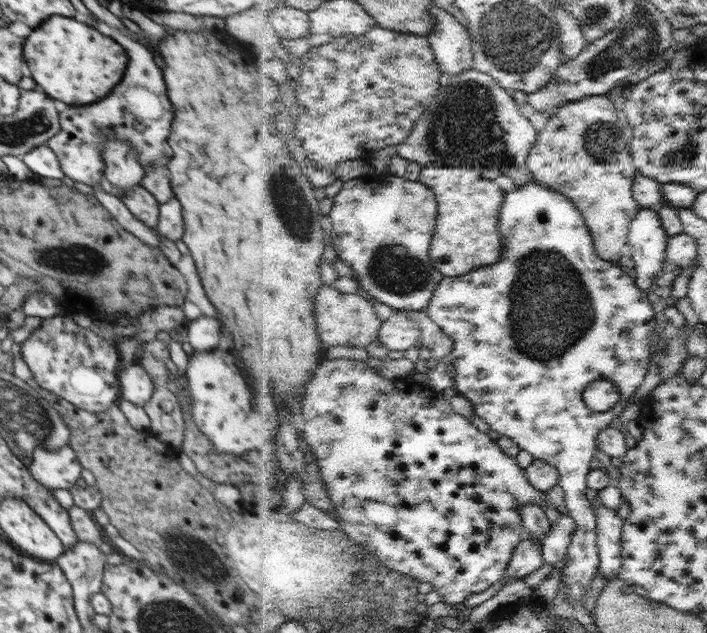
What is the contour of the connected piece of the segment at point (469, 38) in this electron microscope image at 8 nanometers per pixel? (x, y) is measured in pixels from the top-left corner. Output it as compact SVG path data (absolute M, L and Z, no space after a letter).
M437 4L433 6L433 12L438 24L429 37L442 70L460 75L474 68L473 34L468 27L456 15Z

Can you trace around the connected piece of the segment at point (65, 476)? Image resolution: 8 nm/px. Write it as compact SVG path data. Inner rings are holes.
M48 442L44 448L35 449L33 456L27 470L46 489L71 490L84 470L69 444L59 448Z

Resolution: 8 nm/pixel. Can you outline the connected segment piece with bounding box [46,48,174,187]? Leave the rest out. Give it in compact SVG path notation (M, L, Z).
M146 48L124 50L128 52L130 62L122 82L104 100L86 108L74 108L74 104L58 104L61 130L46 141L46 145L58 156L60 168L66 177L91 187L101 186L100 180L106 168L104 157L101 155L109 133L138 150L136 156L144 170L152 166L156 160L164 158L168 148L164 142L168 140L172 130L170 126L174 120L174 110L166 96L162 72Z

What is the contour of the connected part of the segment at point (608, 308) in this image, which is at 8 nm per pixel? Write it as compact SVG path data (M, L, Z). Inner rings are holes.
M534 179L526 187L516 186L516 190L506 196L506 208L502 210L502 236L506 236L506 256L504 256L506 260L500 260L494 266L478 267L466 275L446 276L440 283L433 302L428 307L428 312L430 317L438 322L446 334L456 342L455 350L449 360L457 371L455 380L458 393L472 402L475 413L487 421L492 430L510 437L521 449L530 451L537 459L547 460L549 464L556 466L561 473L561 485L566 491L568 510L576 517L576 523L578 523L574 544L570 546L567 566L564 570L564 582L570 588L568 600L574 606L576 602L582 603L588 589L592 589L594 577L600 573L602 564L597 512L594 510L592 499L588 498L589 477L593 472L592 460L596 458L599 449L598 438L610 424L618 423L622 414L631 406L630 400L638 394L638 390L642 388L642 384L650 372L653 352L650 343L652 343L654 330L658 328L658 312L656 312L654 304L650 302L648 293L638 285L637 279L629 276L626 270L622 270L620 266L616 266L614 261L606 260L600 256L597 244L594 243L593 232L590 231L590 225L576 201L552 187L545 186ZM598 379L610 379L618 383L622 389L622 401L612 411L595 413L585 402L585 390L588 385Z

